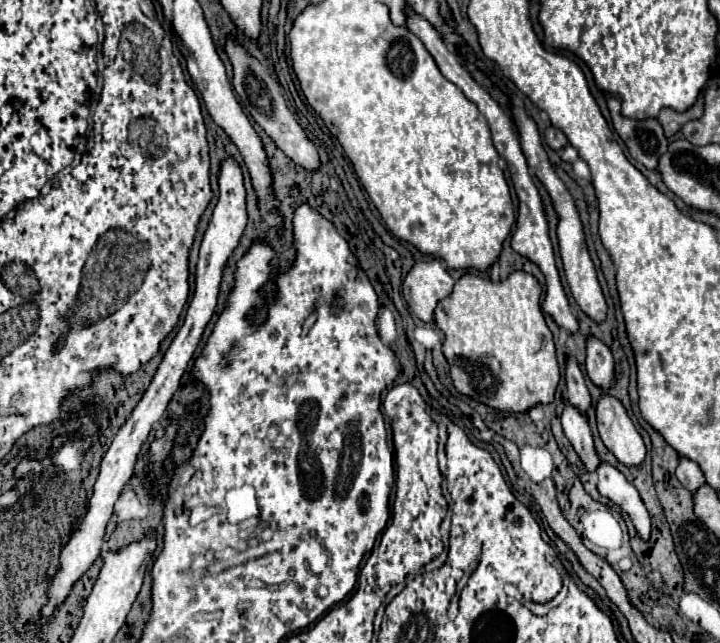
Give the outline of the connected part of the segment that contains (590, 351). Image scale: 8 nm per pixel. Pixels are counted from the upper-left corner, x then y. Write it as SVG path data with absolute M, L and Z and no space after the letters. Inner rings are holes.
M586 337L586 371L592 383L608 389L614 383L614 359L610 349L596 337Z

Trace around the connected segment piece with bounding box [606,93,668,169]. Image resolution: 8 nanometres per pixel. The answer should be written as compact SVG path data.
M606 93L606 103L610 109L612 125L632 159L642 163L646 169L658 167L658 157L666 153L668 141L664 137L662 125L656 119L630 119L620 113L620 97Z

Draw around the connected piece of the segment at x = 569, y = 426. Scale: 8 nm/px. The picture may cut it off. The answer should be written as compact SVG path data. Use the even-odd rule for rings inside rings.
M566 403L560 419L562 419L564 435L568 437L568 441L580 455L580 459L584 461L586 469L590 473L594 473L596 467L600 465L600 457L594 451L594 441L592 441L592 433L590 433L588 421L586 421L586 415L582 415L574 405Z

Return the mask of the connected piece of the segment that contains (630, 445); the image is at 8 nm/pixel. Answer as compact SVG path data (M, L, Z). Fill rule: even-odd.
M600 395L596 403L598 433L608 451L624 465L640 465L646 457L646 447L630 421L624 405L612 395Z

